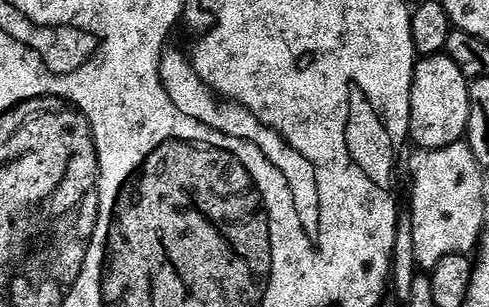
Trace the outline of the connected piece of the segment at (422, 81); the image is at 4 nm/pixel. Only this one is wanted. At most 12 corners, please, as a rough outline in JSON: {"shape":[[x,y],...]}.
{"shape":[[446,54],[420,59],[410,139],[420,149],[466,137],[468,73]]}

